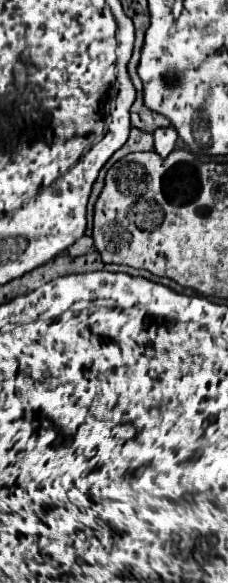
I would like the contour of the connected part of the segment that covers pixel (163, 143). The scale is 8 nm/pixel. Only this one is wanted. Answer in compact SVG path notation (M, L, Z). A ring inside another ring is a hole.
M170 125L170 127L158 127L154 131L154 149L160 157L166 157L174 147L178 139L178 133L176 129Z

